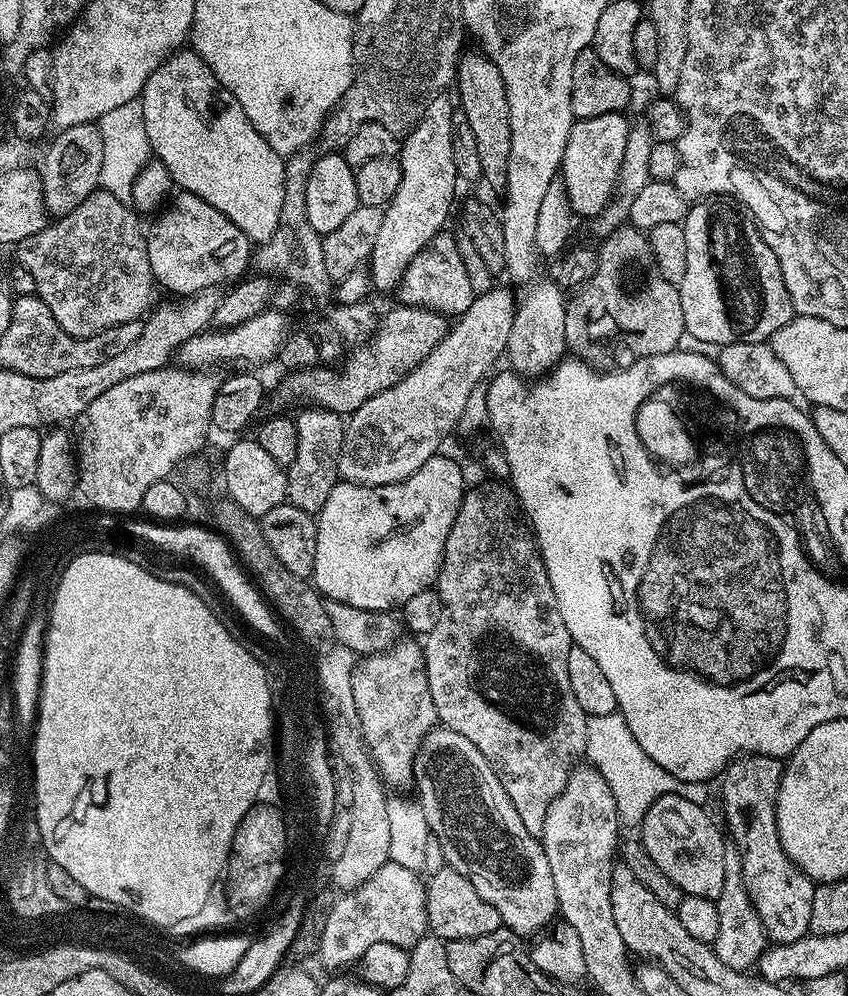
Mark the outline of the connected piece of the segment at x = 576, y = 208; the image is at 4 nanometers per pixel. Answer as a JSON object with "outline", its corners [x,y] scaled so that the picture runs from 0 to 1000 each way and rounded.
{"outline":[[[721,112],[705,114],[705,118],[679,120],[675,126],[659,176],[665,182],[672,207],[680,218],[700,219],[722,202],[743,128],[743,120],[738,117],[739,115]]]}

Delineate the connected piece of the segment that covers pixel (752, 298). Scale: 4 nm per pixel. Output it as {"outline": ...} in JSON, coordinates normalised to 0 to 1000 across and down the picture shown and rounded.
{"outline":[[[854,199],[817,204],[804,224],[809,235],[809,275],[800,288],[808,334],[830,345],[843,347],[909,342],[910,336],[922,331],[936,314],[917,259],[901,242],[895,228],[867,204]]]}

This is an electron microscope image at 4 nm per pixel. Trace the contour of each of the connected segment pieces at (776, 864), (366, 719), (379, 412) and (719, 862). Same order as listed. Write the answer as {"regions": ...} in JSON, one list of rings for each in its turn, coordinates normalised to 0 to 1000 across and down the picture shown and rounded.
{"regions":[[[[874,757],[854,772],[848,784],[849,799],[854,802],[854,823],[858,826],[856,835],[873,858],[873,880],[877,883],[880,898],[884,898],[884,906],[899,926],[901,939],[910,948],[941,946],[941,942],[954,939],[955,914],[960,906],[960,885],[930,861],[917,837],[915,802],[923,776],[925,767],[914,759]]],[[[489,642],[486,643],[472,643],[463,651],[458,651],[454,655],[443,655],[440,659],[432,660],[430,663],[428,660],[416,673],[417,723],[425,726],[422,735],[439,766],[452,786],[460,791],[461,789],[476,791],[480,787],[482,790],[487,786],[486,766],[491,760],[491,754],[502,741],[502,737],[517,727],[512,703],[507,701],[509,690],[505,688],[500,672],[500,652]]],[[[581,287],[573,295],[561,297],[555,307],[529,328],[521,343],[517,343],[517,347],[507,351],[507,355],[496,365],[491,366],[465,388],[427,404],[427,408],[422,408],[422,412],[409,419],[406,428],[406,443],[396,465],[400,481],[413,486],[435,486],[439,490],[447,486],[468,486],[483,480],[488,472],[498,469],[508,458],[515,457],[520,453],[519,445],[533,433],[539,433],[557,393],[572,385],[573,379],[586,368],[585,360],[588,357],[591,360],[598,354],[608,307],[606,297],[604,301],[603,295],[590,287]]],[[[785,798],[776,802],[762,813],[759,824],[752,829],[752,842],[759,848],[762,857],[775,866],[776,873],[803,893],[808,900],[827,900],[843,904],[851,898],[851,886],[856,882],[856,857],[854,848],[856,839],[844,832],[842,824],[835,820],[836,812],[831,808],[821,808],[797,798]]]]}

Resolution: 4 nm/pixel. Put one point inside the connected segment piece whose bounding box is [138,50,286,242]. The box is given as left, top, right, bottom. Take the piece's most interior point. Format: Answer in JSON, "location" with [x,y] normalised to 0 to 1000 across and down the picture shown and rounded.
{"location":[232,131]}

